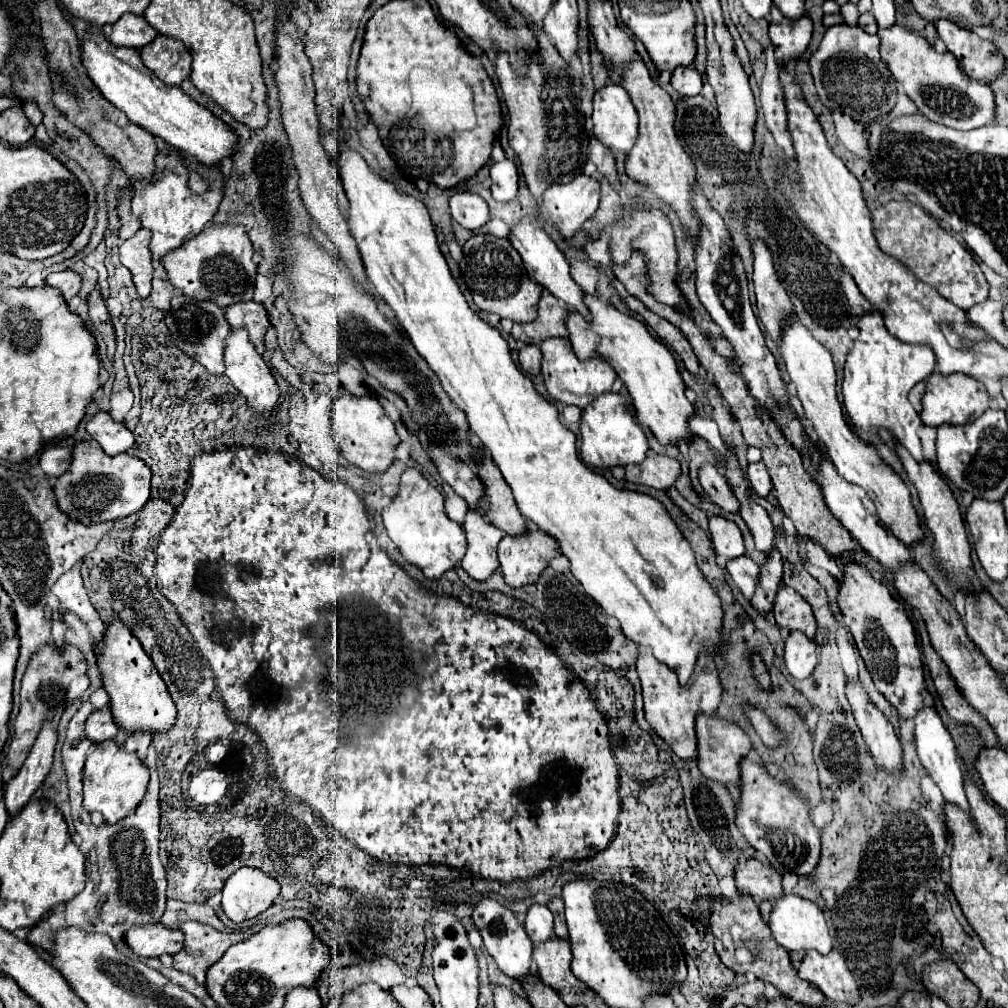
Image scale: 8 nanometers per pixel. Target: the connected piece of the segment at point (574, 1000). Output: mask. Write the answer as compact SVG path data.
M554 936L548 942L536 944L534 948L534 962L538 966L540 980L554 988L568 1006L578 1006L586 986L570 972L570 960L572 952L568 940Z

